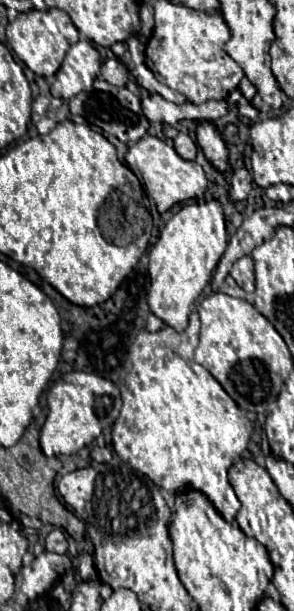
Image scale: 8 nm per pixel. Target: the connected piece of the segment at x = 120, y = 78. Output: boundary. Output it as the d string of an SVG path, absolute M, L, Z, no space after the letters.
M118 58L106 60L106 62L102 64L100 74L102 74L102 78L104 78L106 82L110 82L110 84L114 84L114 86L126 86L126 84L130 82L130 80L128 80L128 74L126 74L126 70L124 70L124 66L122 66L122 62L120 62Z

